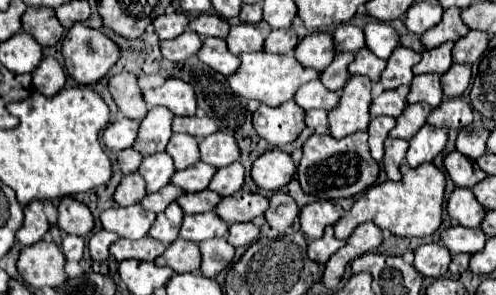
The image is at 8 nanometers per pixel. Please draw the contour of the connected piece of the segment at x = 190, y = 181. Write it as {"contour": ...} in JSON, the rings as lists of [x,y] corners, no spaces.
{"contour":[[[199,161],[199,163],[195,163],[195,167],[187,167],[187,171],[177,171],[173,175],[171,183],[179,185],[185,193],[199,193],[199,191],[207,189],[215,171],[217,171],[215,167]]]}

